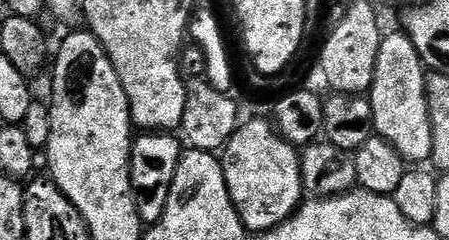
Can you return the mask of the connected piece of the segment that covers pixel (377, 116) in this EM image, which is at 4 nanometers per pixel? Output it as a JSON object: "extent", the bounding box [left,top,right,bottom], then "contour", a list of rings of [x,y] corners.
{"extent":[368,32,432,164],"contour":[[[404,32],[387,33],[383,37],[376,58],[375,78],[368,91],[374,117],[373,133],[379,138],[388,140],[400,152],[407,164],[426,164],[430,162],[432,152],[432,124],[428,120],[428,104],[426,103],[427,69],[422,64],[420,52],[416,52],[416,44]]]}

